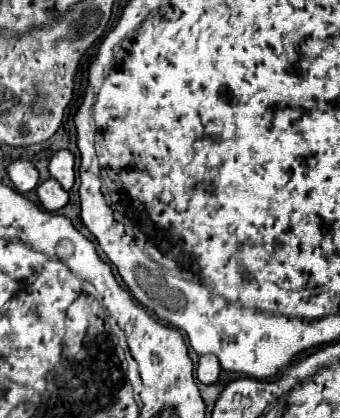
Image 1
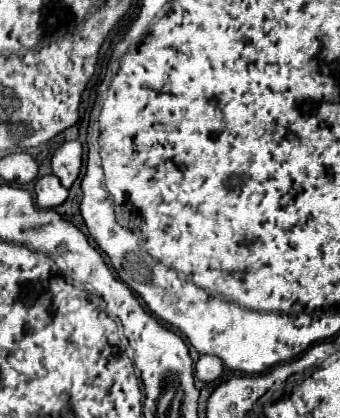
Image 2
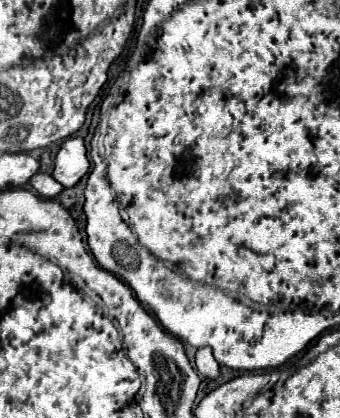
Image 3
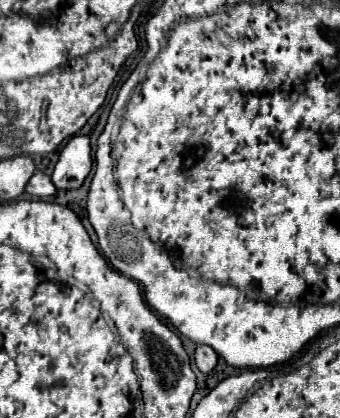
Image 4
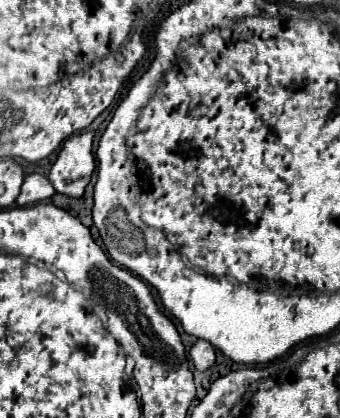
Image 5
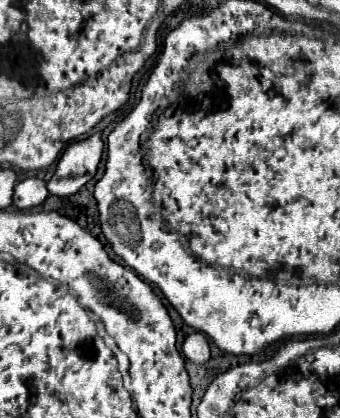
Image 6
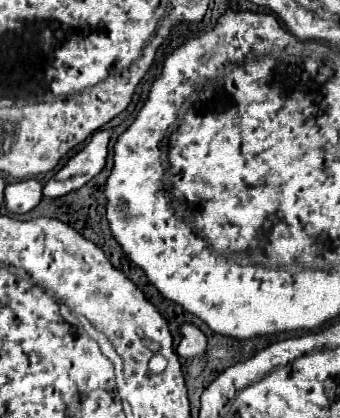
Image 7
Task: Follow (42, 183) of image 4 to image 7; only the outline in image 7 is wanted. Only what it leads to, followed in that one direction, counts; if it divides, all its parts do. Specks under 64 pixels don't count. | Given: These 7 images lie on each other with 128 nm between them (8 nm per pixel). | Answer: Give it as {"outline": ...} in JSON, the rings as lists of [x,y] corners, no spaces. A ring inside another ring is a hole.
{"outline":[[[20,180],[4,190],[4,204],[14,214],[26,214],[42,200],[42,184],[38,180]]]}

